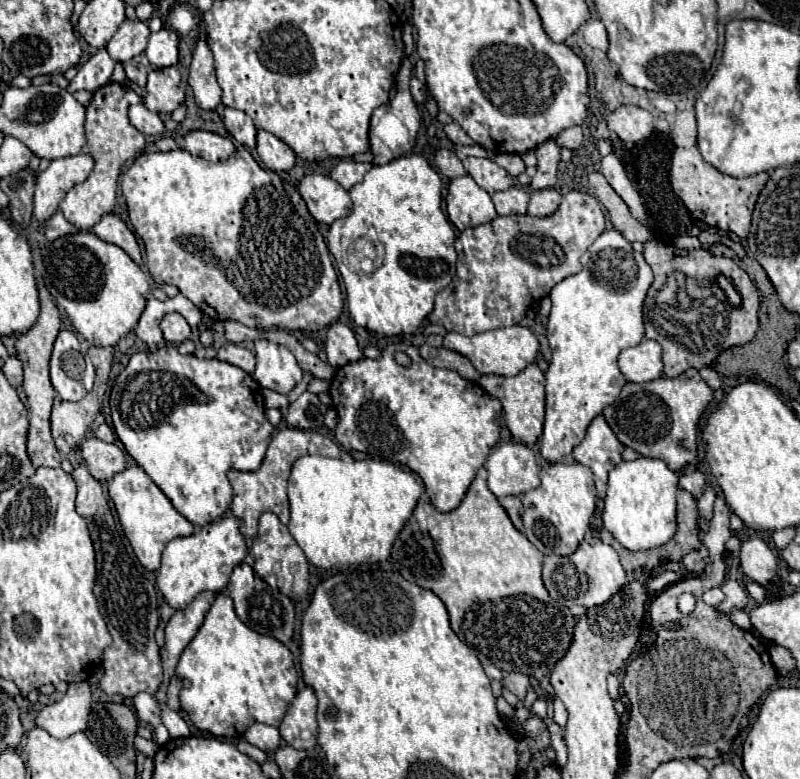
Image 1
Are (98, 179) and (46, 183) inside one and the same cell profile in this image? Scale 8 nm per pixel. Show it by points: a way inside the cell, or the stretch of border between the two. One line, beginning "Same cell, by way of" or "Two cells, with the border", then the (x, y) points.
Two cells, with the border (59, 210), (60, 203), (64, 200), (66, 193), (76, 185), (82, 184), (94, 170), (94, 157), (83, 151)

